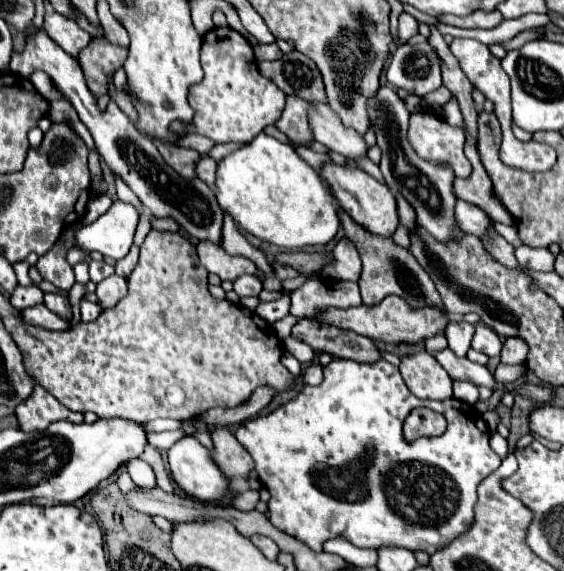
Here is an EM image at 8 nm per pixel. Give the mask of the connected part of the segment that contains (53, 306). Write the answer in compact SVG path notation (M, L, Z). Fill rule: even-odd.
M45 294L45 306L51 312L55 312L57 316L65 318L65 320L71 320L71 316L73 316L69 300L65 296L61 296L61 294Z

